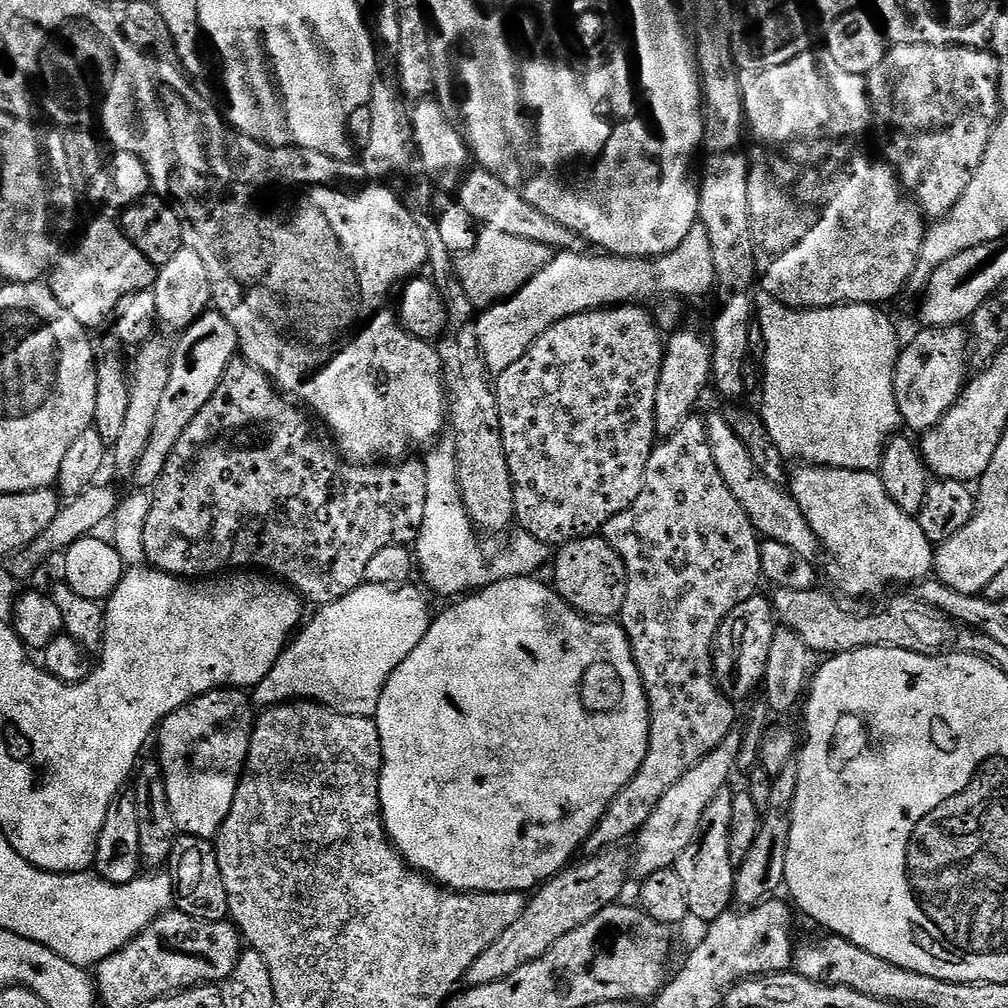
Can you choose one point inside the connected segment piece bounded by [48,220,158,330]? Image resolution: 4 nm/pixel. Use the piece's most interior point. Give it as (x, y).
(90, 280)

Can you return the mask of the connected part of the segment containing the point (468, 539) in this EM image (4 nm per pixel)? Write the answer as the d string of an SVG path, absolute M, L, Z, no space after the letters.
M451 443L435 445L436 452L426 456L426 518L422 518L420 536L414 545L414 560L418 565L418 576L425 580L440 596L460 598L479 589L497 584L499 580L509 580L511 576L535 577L540 567L546 567L553 559L551 547L529 532L516 530L511 533L512 541L508 552L504 552L493 564L488 564L484 552L480 549L481 537L474 527L472 519L466 514L462 494L458 486L456 454Z

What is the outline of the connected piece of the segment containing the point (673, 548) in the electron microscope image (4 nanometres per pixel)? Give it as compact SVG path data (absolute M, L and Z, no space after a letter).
M696 414L688 416L686 422L682 422L682 426L678 426L678 430L674 430L674 434L661 439L652 449L650 462L646 462L642 494L638 494L636 501L626 510L622 510L622 514L610 518L610 522L606 522L602 533L605 542L614 546L614 550L620 555L626 566L626 574L628 575L626 602L620 611L618 623L628 635L628 641L634 654L634 662L638 666L640 677L644 683L644 693L648 699L650 734L648 735L648 753L638 770L638 774L634 774L632 781L612 799L606 814L602 814L602 818L594 826L594 830L584 840L583 851L588 856L597 856L599 852L606 852L613 846L623 845L623 840L631 841L636 833L642 830L642 826L646 826L646 818L650 818L650 814L654 814L654 806L658 806L658 802L662 802L662 794L666 794L666 790L670 790L670 786L674 786L674 782L678 782L678 778L682 778L682 774L686 774L686 770L698 766L698 762L702 762L702 758L706 758L706 754L710 754L710 750L718 747L737 727L737 705L720 691L720 687L716 684L716 678L712 674L712 645L716 642L718 630L724 625L725 618L731 614L734 606L738 606L757 595L759 588L756 587L762 584L760 570L761 537L758 535L755 526L750 522L746 510L742 510L738 498L734 498L734 494L730 494L730 486L726 486L722 474L718 474L718 466L714 462L714 454L710 450L707 423L703 419L699 420L698 416Z

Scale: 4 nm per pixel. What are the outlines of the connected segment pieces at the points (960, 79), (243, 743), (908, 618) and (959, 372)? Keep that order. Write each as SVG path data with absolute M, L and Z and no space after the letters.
M898 44L889 47L882 62L867 74L868 105L872 107L874 132L884 143L883 159L896 169L903 191L910 194L929 221L943 220L948 215L982 162L990 134L1002 115L996 85L999 73L1000 60L991 52L959 48L957 44Z
M217 690L208 692L205 696L198 696L190 703L184 704L178 710L171 712L166 719L158 726L158 740L160 736L160 769L164 772L164 781L166 782L166 798L170 802L170 814L174 814L174 822L177 829L185 836L197 836L203 840L212 840L220 832L220 827L226 822L230 814L230 806L234 806L234 794L240 785L240 778L244 774L244 763L248 757L248 747L252 744L252 730L254 727L254 704L251 699L248 700L243 691L240 690Z
M778 588L773 591L771 597L777 621L783 627L791 629L794 634L798 634L809 653L824 652L823 655L829 657L838 652L853 652L859 648L897 648L923 656L935 656L943 653L947 644L949 647L953 643L953 621L949 620L946 614L942 614L942 610L934 610L934 606L926 606L926 602L911 595L894 597L881 612L872 612L869 616L855 616L839 604L841 601L831 591L823 592L822 588Z
M925 327L908 345L903 345L896 363L896 372L893 378L894 394L900 411L903 427L913 428L917 434L923 434L941 420L956 405L956 400L964 391L968 370L968 356L970 360L970 336L963 327L930 328Z

